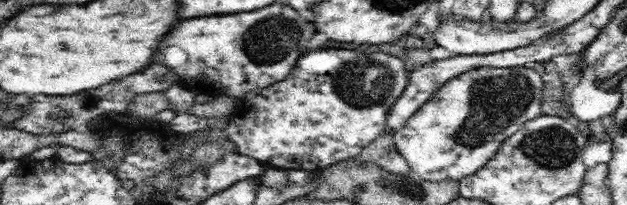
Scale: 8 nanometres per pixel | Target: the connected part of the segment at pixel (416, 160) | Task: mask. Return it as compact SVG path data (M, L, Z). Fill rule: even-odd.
M525 65L509 68L472 68L443 84L427 103L407 120L403 128L394 134L397 151L408 162L412 175L422 182L439 183L448 179L461 181L486 166L507 138L514 136L528 121L539 117L543 84L541 75L534 68L527 68Z

